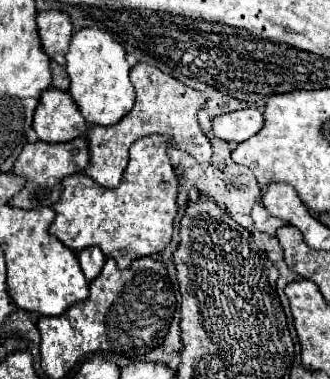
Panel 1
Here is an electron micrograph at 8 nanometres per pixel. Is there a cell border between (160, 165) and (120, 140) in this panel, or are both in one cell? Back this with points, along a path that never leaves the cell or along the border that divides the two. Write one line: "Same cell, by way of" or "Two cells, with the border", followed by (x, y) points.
Two cells, with the border (118, 186), (129, 162), (128, 150), (135, 141), (149, 135), (160, 135), (170, 138), (173, 145)

